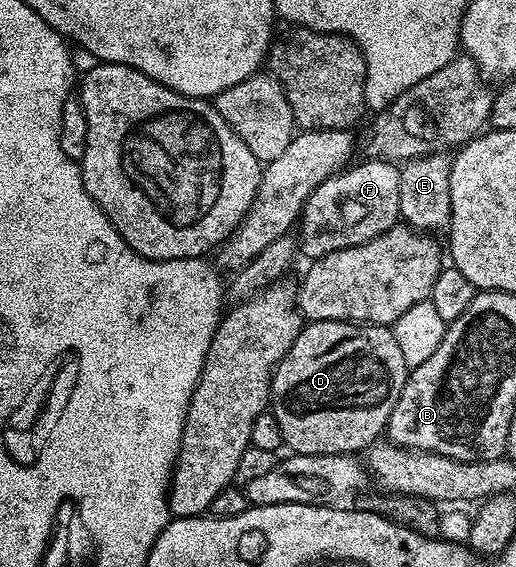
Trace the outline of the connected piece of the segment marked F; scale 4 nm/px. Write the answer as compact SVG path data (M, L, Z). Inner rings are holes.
M366 159L364 163L354 163L336 172L307 198L299 217L299 252L302 257L309 256L308 259L314 261L335 250L357 246L398 223L400 167L385 160Z

